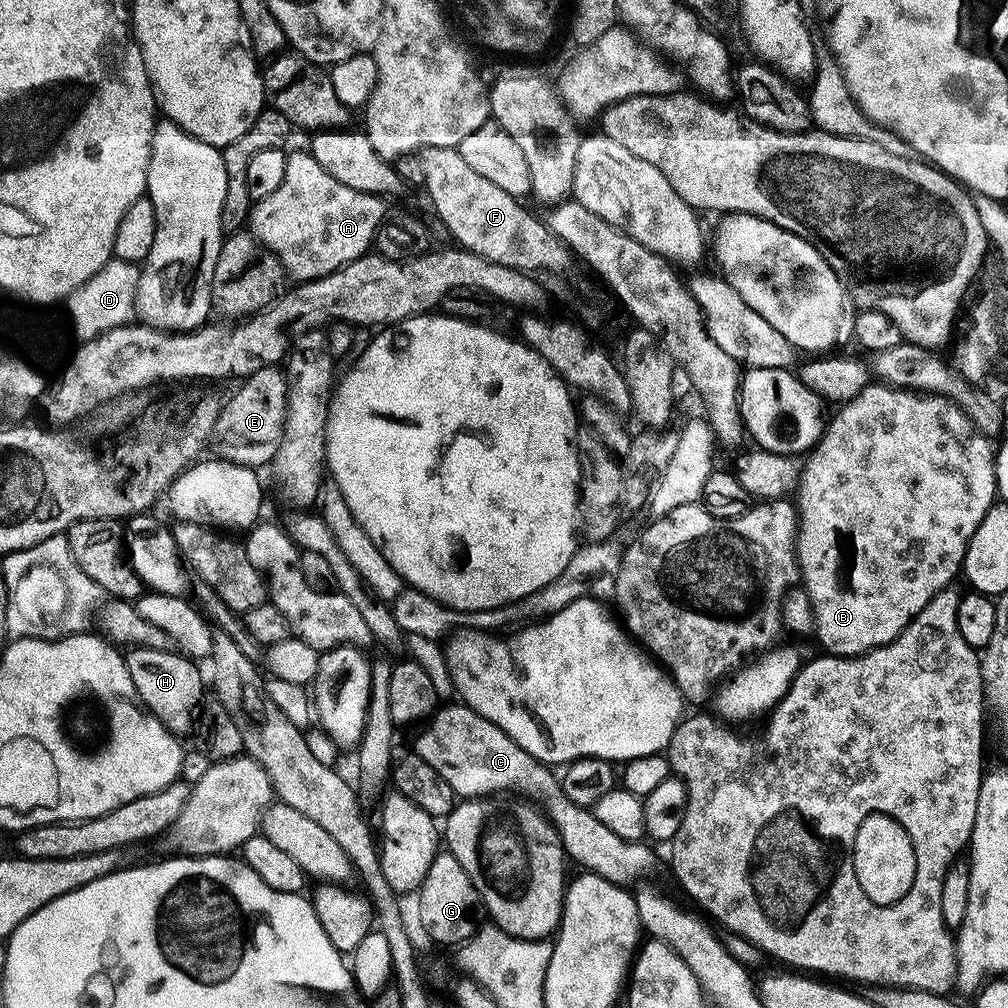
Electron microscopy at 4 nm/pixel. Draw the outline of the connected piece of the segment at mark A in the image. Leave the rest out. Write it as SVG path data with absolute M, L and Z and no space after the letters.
M311 151L292 152L288 157L282 186L265 200L254 204L250 231L262 247L279 258L285 273L291 279L293 276L293 281L321 280L373 251L376 235L390 216L384 204L387 203L379 196L355 192L350 190L350 186L342 186L342 182L336 178L330 178L330 174L326 174L326 170L314 162Z

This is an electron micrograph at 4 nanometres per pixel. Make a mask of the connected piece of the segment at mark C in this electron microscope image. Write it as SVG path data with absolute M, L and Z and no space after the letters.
M464 704L457 705L445 705L437 711L427 726L423 727L426 729L414 744L414 750L442 775L459 799L487 799L509 793L506 792L508 790L516 790L518 792L515 793L542 804L560 836L565 855L582 866L583 871L604 877L611 884L633 887L632 884L655 868L656 856L647 843L628 843L611 833L598 821L593 811L580 808L570 798L566 798L560 780L547 765L522 750L508 734L472 708Z

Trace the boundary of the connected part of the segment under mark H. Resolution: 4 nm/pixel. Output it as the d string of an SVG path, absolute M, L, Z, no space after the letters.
M141 648L131 649L127 653L126 659L130 678L134 678L134 686L138 690L144 707L158 717L177 737L184 738L187 732L189 735L195 729L198 713L206 699L206 693L204 693L206 676L205 673L204 676L200 673L201 665L197 661L176 652L159 652L158 650L142 650Z

